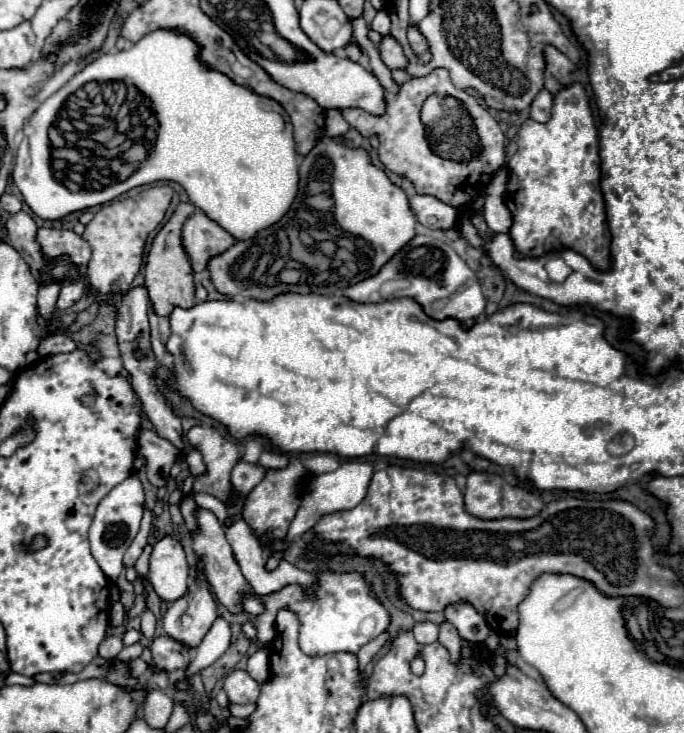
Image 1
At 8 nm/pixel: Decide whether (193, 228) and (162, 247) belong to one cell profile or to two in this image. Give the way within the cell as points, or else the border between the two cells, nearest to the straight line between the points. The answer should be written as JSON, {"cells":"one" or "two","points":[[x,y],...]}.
{"cells":"two","points":[[195,274],[187,252],[183,248],[181,232],[184,223],[197,210]]}

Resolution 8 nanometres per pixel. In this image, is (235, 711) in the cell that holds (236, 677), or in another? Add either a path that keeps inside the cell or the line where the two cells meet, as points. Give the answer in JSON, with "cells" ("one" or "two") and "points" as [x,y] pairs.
{"cells":"two","points":[[229,702],[239,704],[256,704]]}

